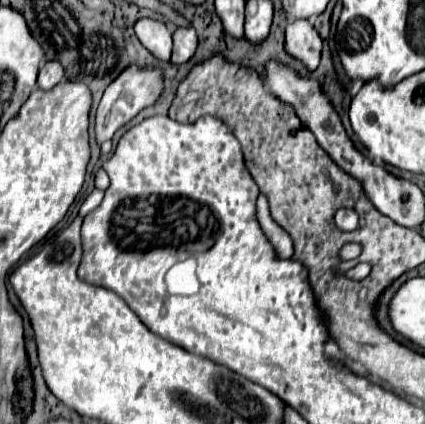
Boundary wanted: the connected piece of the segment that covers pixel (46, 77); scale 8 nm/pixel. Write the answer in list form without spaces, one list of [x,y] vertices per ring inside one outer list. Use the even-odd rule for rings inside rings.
[[[46,60],[40,68],[40,74],[38,74],[38,88],[42,90],[50,90],[52,86],[56,86],[60,80],[64,78],[64,68],[60,62],[56,60]]]

